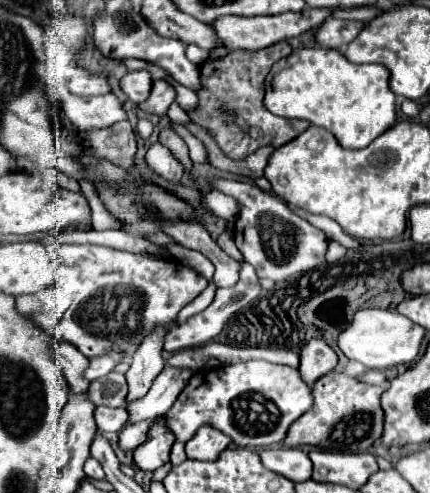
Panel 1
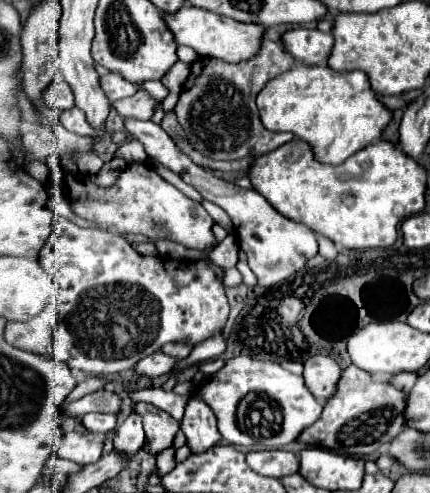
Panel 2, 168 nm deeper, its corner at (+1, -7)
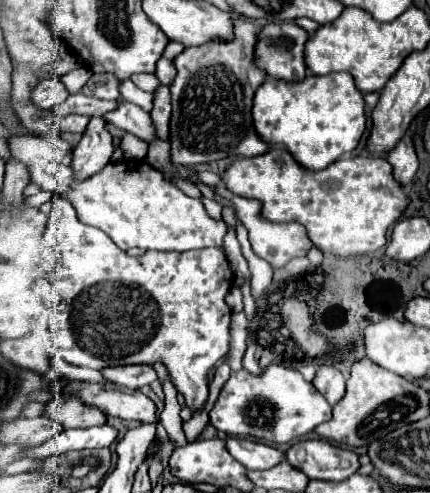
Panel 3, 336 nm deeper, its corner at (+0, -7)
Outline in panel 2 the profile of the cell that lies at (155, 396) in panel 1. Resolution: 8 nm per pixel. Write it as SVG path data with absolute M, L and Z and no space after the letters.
M129 414L129 418L117 428L113 438L113 448L127 458L133 458L145 446L145 432L141 424L141 416Z

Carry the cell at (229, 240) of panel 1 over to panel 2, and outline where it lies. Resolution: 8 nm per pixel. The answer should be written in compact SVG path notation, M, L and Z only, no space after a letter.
M155 352L143 360L137 362L135 366L135 374L137 376L147 376L147 378L157 378L163 376L167 372L171 372L171 368L177 364L175 358L163 354L163 352Z

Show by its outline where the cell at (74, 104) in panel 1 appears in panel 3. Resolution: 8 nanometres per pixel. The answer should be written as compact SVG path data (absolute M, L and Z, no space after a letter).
M70 114L56 120L56 128L68 134L82 134L86 124L88 124L88 116L82 116L82 114Z

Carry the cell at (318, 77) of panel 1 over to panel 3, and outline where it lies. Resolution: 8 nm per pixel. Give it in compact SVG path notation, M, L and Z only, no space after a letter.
M334 72L326 76L310 74L300 82L266 78L266 82L256 90L252 118L258 136L262 136L262 140L266 140L272 146L274 144L286 146L304 168L322 170L332 162L336 162L340 156L350 154L358 146L360 138L366 132L366 102L364 94L356 88L350 72Z

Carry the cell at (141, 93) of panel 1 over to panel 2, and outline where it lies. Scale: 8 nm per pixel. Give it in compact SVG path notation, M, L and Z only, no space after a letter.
M105 74L99 78L99 84L101 84L101 90L105 92L105 96L115 102L115 100L121 100L121 98L129 98L137 92L137 86L127 82L125 78L121 78L119 74Z

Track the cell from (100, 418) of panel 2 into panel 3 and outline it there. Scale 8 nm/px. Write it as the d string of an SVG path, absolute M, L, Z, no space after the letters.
M78 398L52 400L48 406L48 416L58 420L64 428L92 428L96 424L106 424L106 416L100 408L94 408Z

